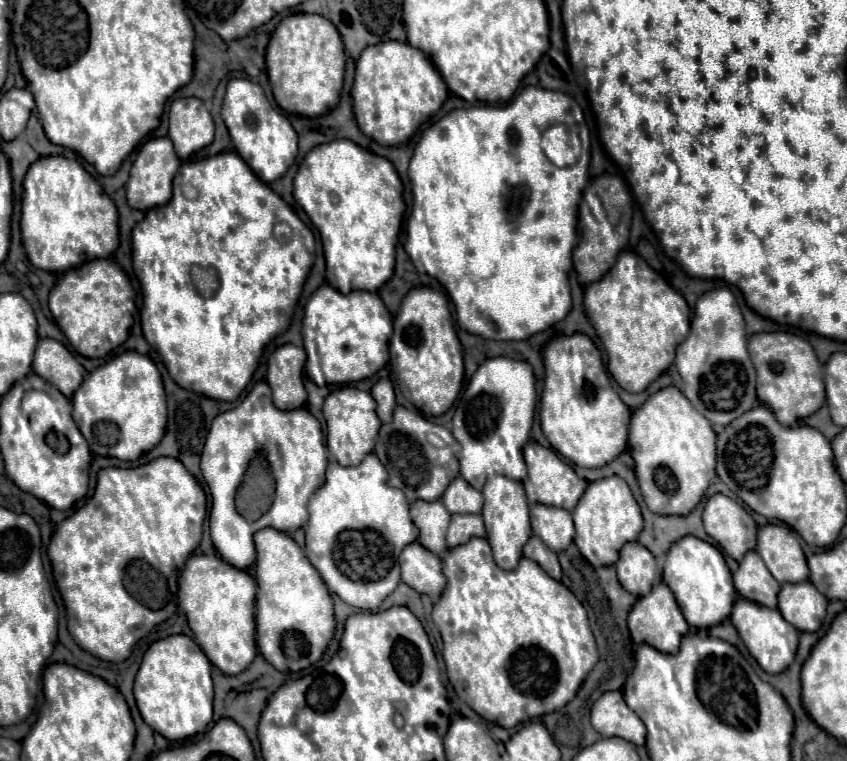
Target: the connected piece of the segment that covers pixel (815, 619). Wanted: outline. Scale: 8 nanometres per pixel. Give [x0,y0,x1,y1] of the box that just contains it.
[779,580,827,632]

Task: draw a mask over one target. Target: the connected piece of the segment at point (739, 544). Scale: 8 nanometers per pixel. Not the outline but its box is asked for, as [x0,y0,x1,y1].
[703,494,757,562]

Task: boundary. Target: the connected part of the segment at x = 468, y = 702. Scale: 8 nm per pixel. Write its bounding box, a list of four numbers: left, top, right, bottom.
[433,538,599,728]

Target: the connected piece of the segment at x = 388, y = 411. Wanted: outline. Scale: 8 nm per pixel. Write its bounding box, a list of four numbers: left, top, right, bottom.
[371,380,395,422]

